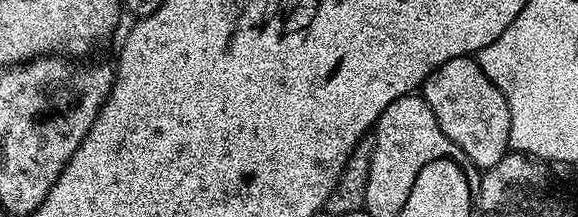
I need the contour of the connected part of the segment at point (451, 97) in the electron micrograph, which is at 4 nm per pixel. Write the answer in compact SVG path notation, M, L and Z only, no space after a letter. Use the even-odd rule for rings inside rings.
M476 57L456 58L439 64L427 75L423 83L423 97L431 112L435 112L435 120L439 120L439 128L454 144L463 148L463 152L471 160L471 164L477 166L478 171L489 170L499 160L503 160L505 154L510 153L509 137L511 136L511 112L507 108L507 100L503 92L483 72L483 68L477 63Z

